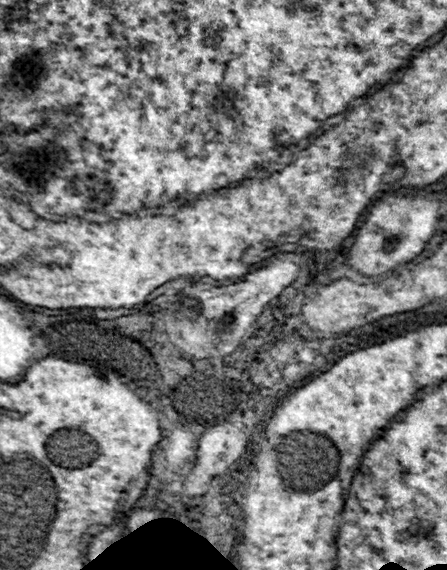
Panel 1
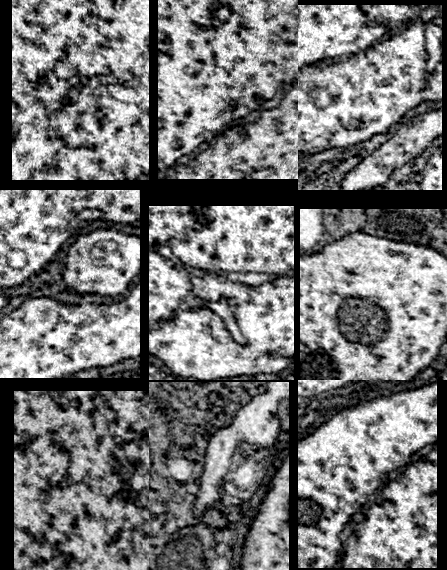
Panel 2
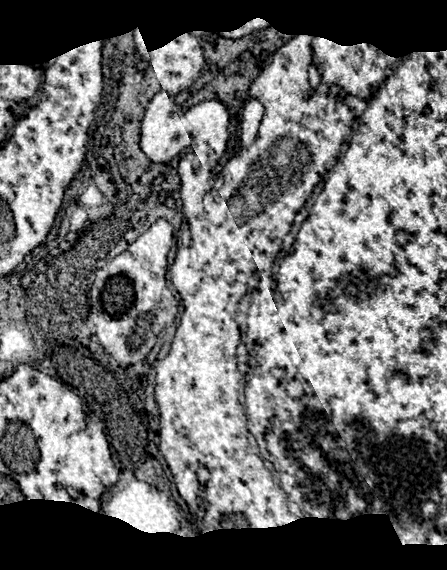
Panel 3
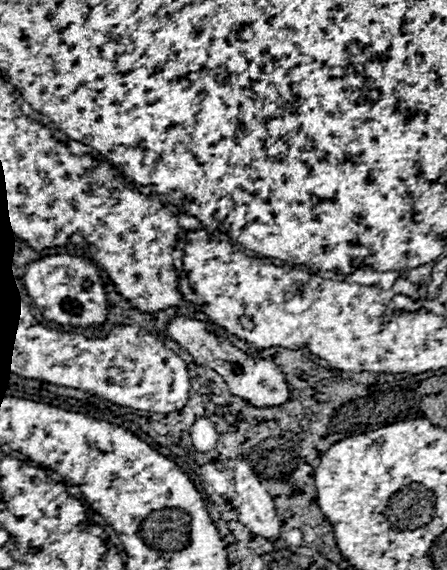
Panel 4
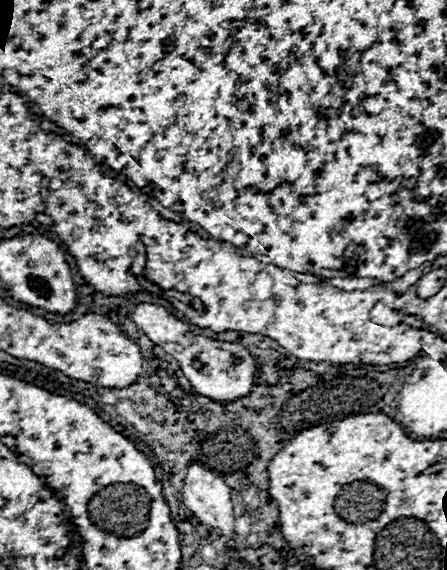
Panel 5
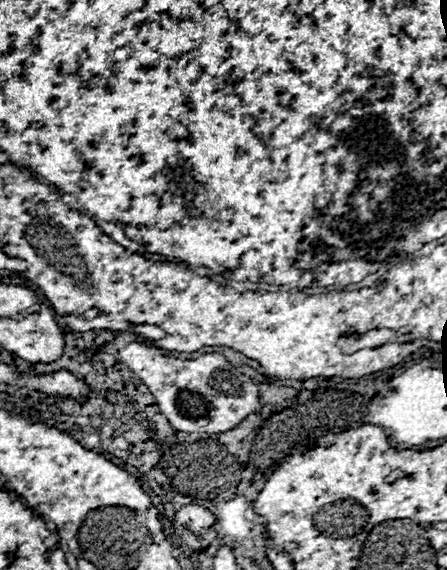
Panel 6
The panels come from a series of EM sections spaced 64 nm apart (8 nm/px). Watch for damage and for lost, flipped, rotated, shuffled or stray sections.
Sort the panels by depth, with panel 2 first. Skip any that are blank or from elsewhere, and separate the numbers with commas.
2, 4, 5, 1, 6, 3

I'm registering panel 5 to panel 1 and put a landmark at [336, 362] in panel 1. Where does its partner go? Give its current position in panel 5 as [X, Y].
[95, 411]

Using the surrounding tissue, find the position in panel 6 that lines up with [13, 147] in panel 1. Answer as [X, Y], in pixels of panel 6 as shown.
[390, 215]

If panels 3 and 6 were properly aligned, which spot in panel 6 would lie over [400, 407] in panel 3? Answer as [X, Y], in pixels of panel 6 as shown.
[305, 148]

